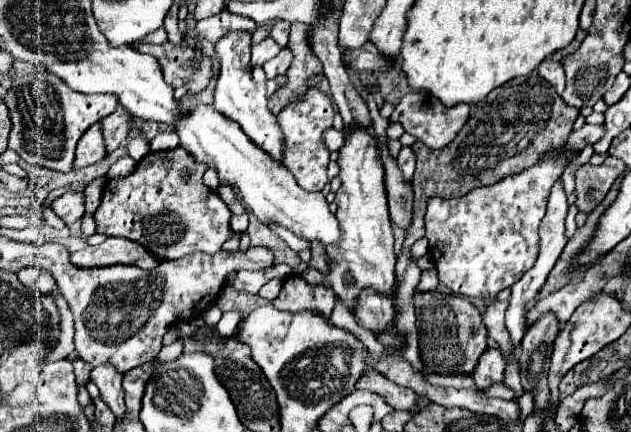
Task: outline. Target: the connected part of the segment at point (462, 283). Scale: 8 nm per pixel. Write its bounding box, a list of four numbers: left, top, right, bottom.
[424,125,604,299]

